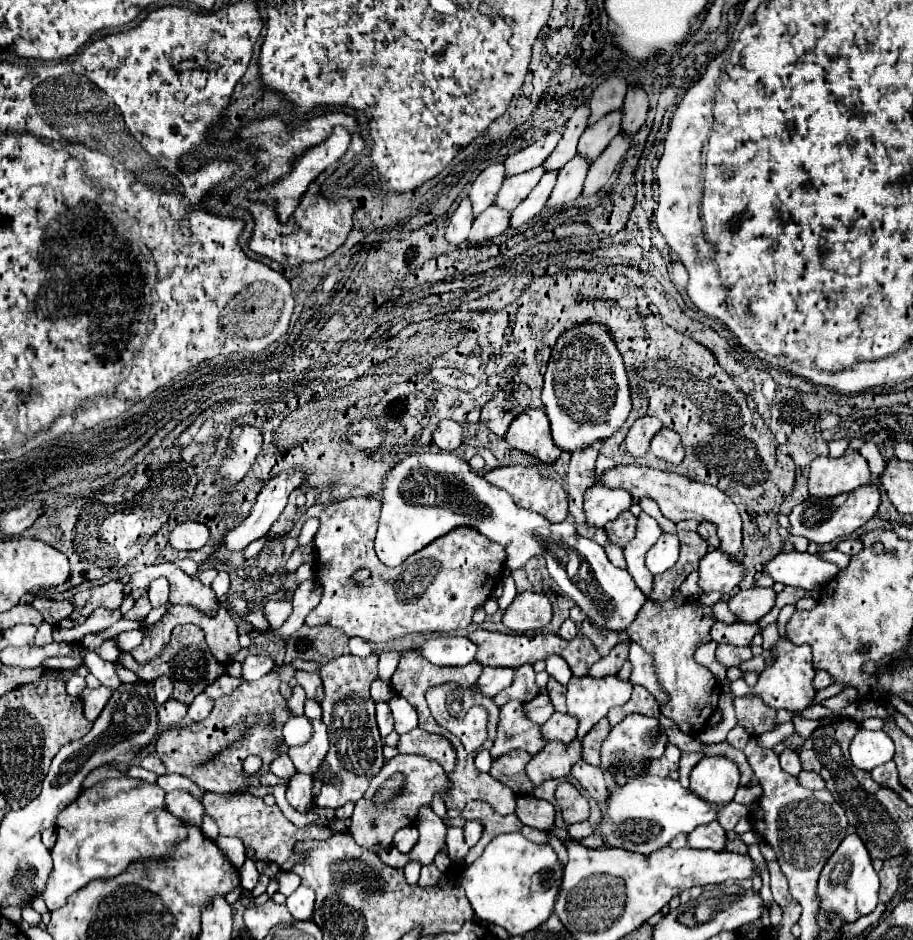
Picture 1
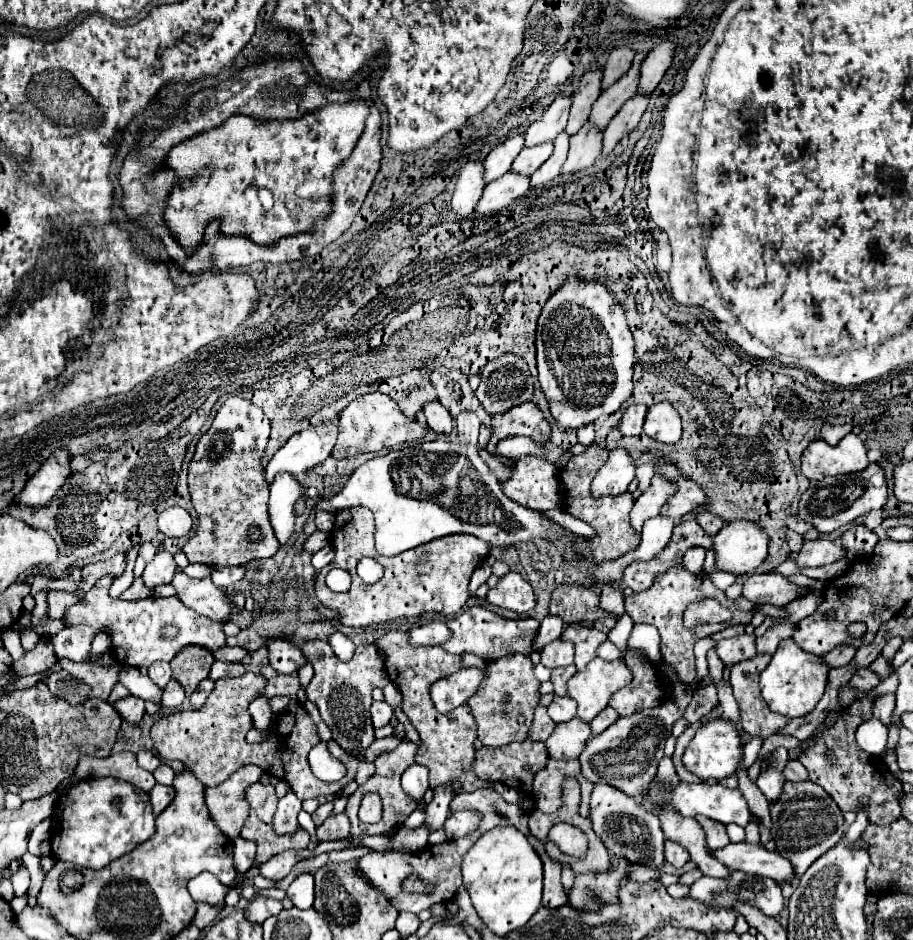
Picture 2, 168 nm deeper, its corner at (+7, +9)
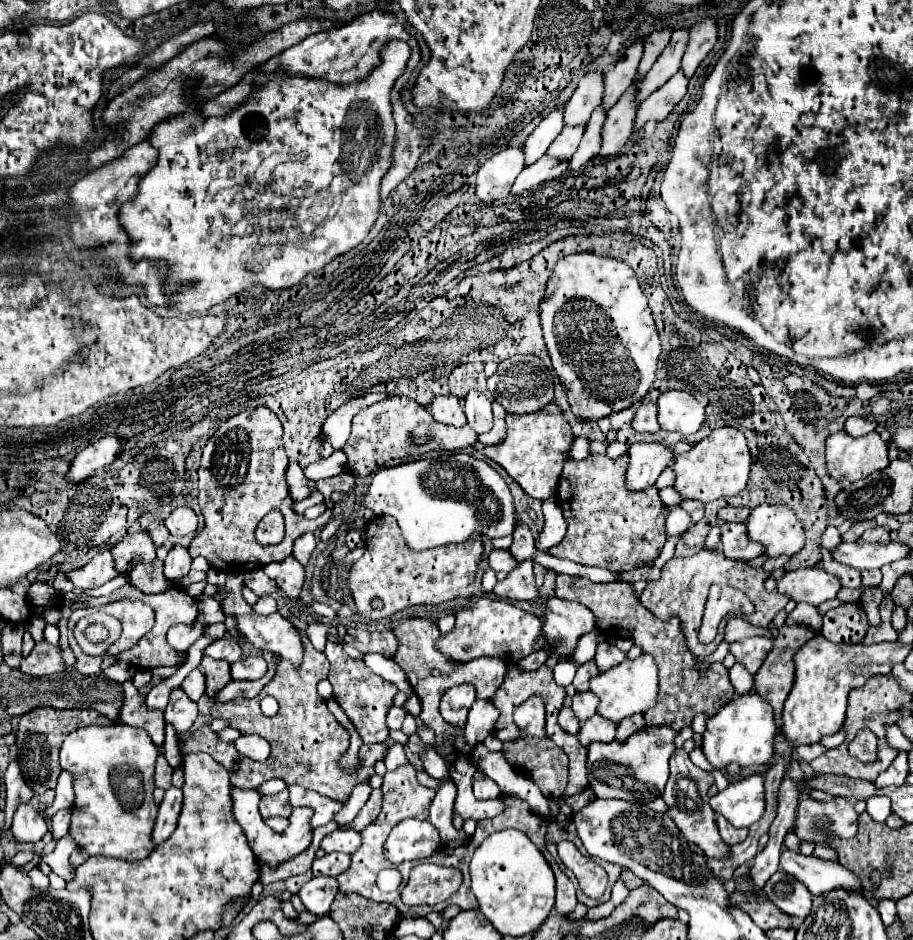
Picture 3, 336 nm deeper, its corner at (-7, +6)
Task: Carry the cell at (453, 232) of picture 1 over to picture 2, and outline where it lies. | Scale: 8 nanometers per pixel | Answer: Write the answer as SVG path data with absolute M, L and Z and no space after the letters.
M468 163L462 167L452 195L452 213L456 213L458 217L472 215L476 203L480 201L480 195L486 187L482 173L484 169L480 167L480 163Z

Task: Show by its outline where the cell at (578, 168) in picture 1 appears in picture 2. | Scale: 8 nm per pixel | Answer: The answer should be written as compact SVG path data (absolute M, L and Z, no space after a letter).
M586 123L576 135L570 137L570 151L566 163L562 165L560 175L578 173L592 167L594 161L600 157L600 147L602 147L602 133Z

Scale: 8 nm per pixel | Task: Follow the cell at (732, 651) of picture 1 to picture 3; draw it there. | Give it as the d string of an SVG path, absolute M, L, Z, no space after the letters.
M752 636L730 644L730 652L734 654L734 658L740 664L744 664L750 674L758 672L758 668L762 666L770 650L772 650L772 638L766 638L766 636L758 636L758 638Z

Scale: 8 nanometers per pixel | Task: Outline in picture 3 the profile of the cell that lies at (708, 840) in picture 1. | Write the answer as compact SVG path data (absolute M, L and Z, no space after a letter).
M716 814L716 824L718 824L718 830L720 830L722 840L728 846L738 844L738 842L744 842L746 836L748 836L748 830L746 828L734 828L734 826L730 826L730 822L724 816L720 816L720 814Z

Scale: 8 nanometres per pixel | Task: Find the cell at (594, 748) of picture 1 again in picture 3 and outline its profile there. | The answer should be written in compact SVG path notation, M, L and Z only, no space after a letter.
M634 714L634 716L630 716L630 718L624 718L624 720L620 722L620 726L618 726L616 740L624 742L624 740L628 740L632 734L636 734L636 732L640 732L640 730L644 730L644 728L646 728L646 722L644 722L644 716L642 716L642 714Z

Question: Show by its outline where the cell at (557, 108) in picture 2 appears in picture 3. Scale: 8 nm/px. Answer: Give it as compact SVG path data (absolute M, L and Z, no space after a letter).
M588 72L566 102L566 124L582 124L600 106L604 96L604 72Z

